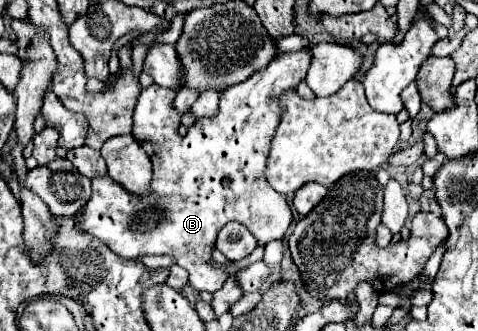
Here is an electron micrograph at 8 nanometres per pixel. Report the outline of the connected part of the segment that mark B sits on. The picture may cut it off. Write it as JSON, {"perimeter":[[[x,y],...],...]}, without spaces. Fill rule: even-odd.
{"perimeter":[[[309,49],[279,53],[263,71],[225,89],[217,117],[197,121],[197,125],[189,127],[185,137],[177,132],[182,114],[173,107],[176,92],[159,85],[143,89],[133,113],[133,129],[139,145],[153,157],[151,195],[137,197],[113,183],[111,177],[97,177],[93,179],[91,199],[77,215],[77,229],[99,239],[123,259],[169,255],[177,265],[189,271],[189,283],[197,291],[215,293],[221,289],[227,275],[221,269],[209,267],[209,259],[223,225],[241,221],[255,235],[257,243],[265,247],[273,239],[283,239],[291,223],[291,209],[285,195],[265,183],[263,171],[281,117],[279,97],[305,79],[309,65]],[[223,163],[239,163],[239,167],[221,167],[221,173],[217,173],[217,165]],[[173,173],[177,173],[175,183]]]}

